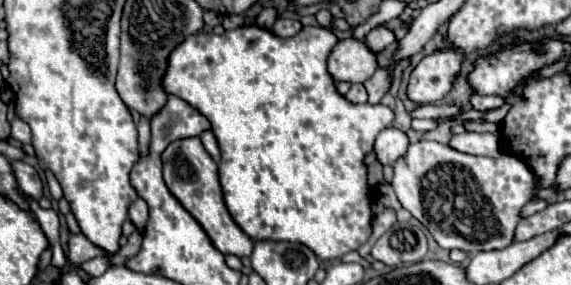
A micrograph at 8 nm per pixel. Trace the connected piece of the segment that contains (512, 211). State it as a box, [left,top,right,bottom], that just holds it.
[392,140,536,254]

